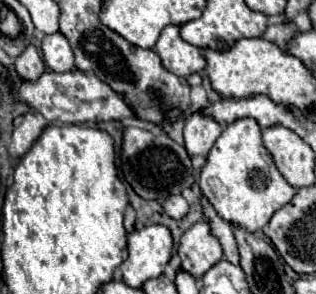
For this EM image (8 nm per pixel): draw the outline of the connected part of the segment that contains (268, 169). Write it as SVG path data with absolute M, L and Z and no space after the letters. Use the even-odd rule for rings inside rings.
M239 118L225 126L223 134L217 138L207 156L207 164L203 166L199 176L199 186L223 220L239 224L247 232L257 232L259 228L263 228L269 218L297 192L297 188L281 176L273 162L273 156L263 146L261 128L255 118ZM209 178L217 178L227 188L227 192L217 198L209 188Z

